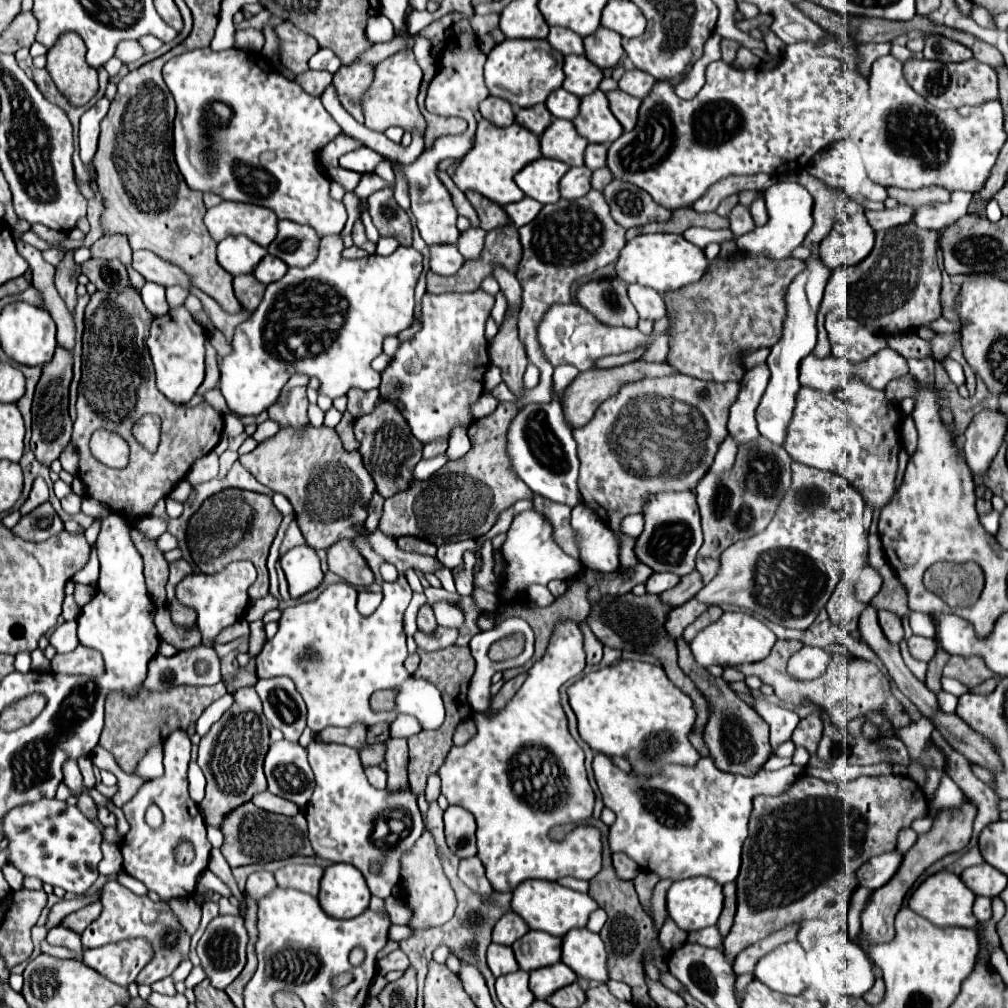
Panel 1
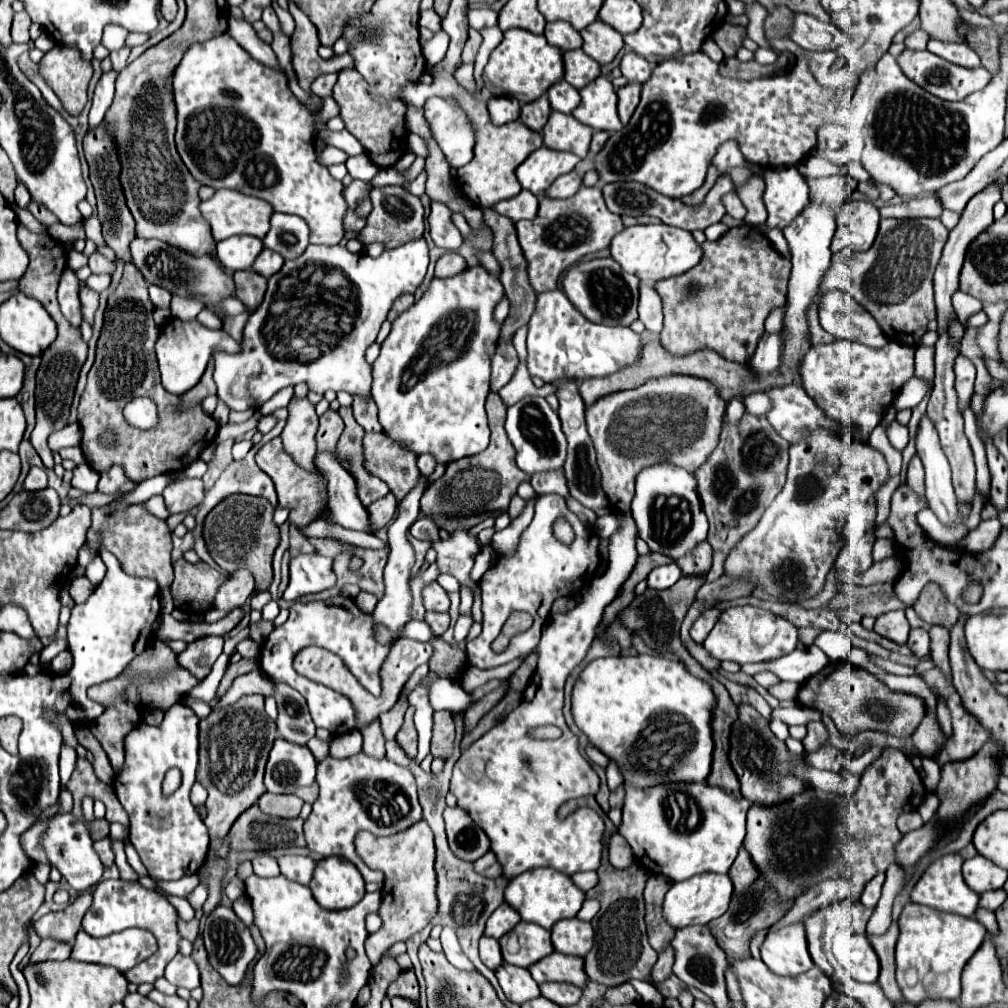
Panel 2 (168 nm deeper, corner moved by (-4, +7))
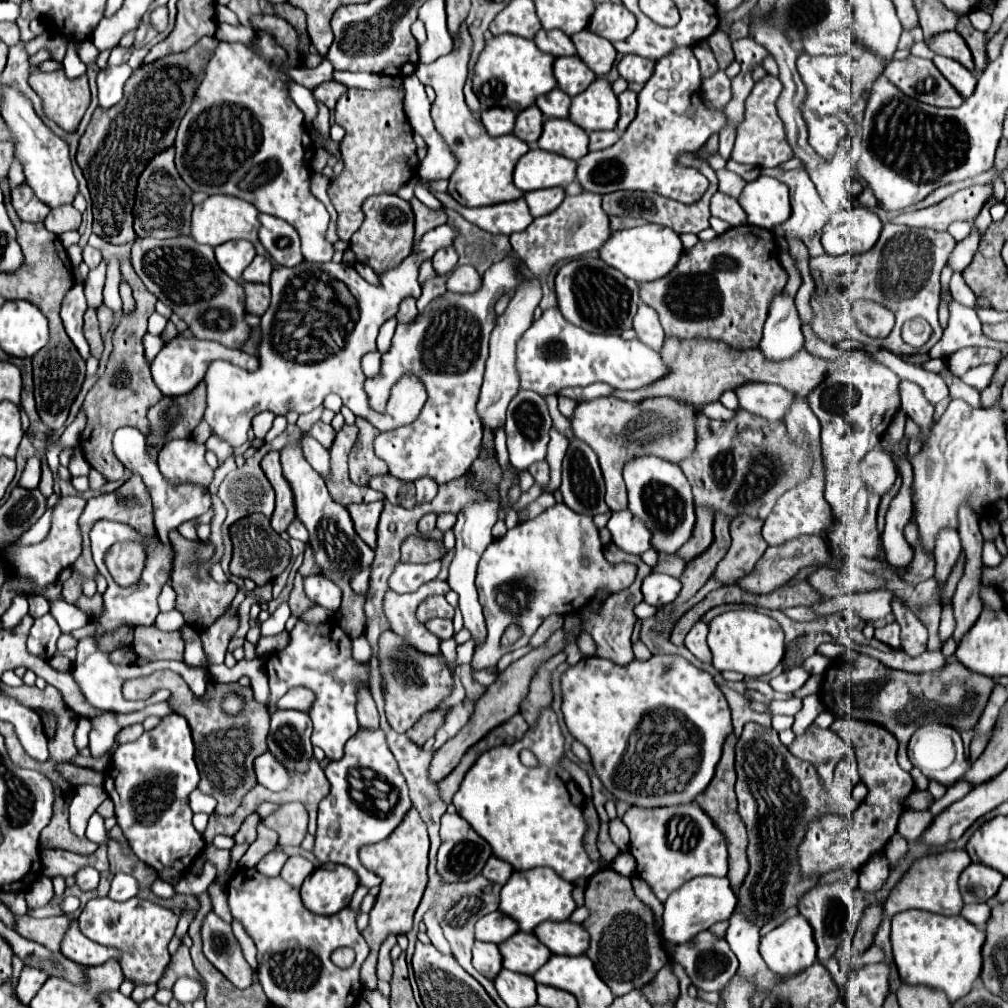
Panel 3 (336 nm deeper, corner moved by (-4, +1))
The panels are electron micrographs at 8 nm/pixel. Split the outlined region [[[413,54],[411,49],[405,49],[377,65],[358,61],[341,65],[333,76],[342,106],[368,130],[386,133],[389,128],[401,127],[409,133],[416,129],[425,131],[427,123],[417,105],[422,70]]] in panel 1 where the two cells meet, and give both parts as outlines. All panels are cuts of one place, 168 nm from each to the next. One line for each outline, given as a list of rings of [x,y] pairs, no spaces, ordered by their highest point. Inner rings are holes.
[[[405,49],[376,65],[373,83],[361,100],[365,115],[364,126],[368,130],[386,133],[389,128],[401,127],[409,133],[416,129],[425,131],[427,123],[417,105],[422,70],[413,54],[411,49]]]
[[[356,61],[352,64],[341,65],[333,76],[332,83],[342,106],[359,123],[365,121],[361,100],[373,83],[375,67],[376,64]]]

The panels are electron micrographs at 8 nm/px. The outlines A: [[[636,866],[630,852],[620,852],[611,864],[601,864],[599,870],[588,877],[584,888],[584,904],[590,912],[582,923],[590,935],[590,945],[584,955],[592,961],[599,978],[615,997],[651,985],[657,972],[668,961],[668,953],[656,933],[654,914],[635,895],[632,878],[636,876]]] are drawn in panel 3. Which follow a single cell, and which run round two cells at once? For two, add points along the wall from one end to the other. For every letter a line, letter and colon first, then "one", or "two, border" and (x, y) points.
A: two, border (610, 864), (620, 874), (632, 877)

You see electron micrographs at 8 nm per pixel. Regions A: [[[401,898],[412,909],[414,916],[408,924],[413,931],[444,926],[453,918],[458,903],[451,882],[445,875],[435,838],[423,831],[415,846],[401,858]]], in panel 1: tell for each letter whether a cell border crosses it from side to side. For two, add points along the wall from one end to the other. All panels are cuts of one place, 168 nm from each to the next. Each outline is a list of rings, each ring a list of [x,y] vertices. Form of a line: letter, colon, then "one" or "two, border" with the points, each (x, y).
A: one

